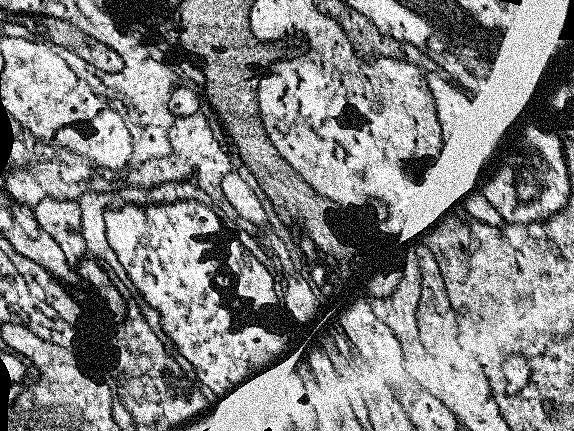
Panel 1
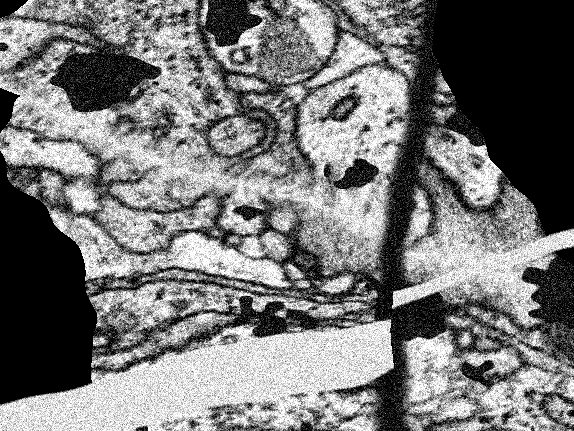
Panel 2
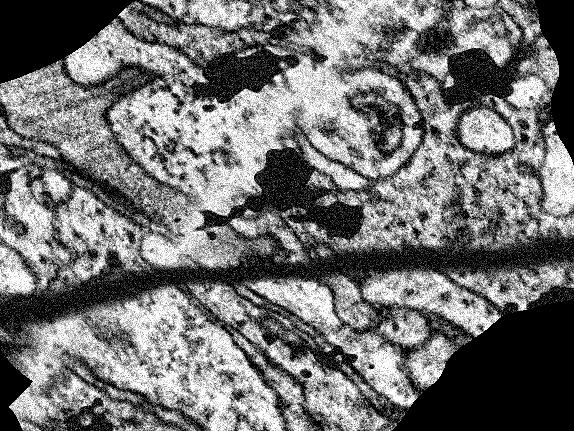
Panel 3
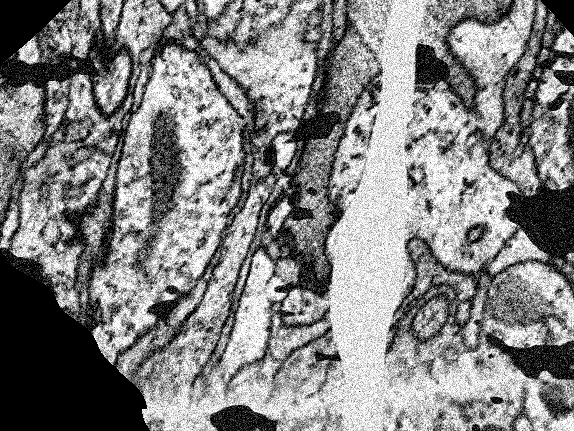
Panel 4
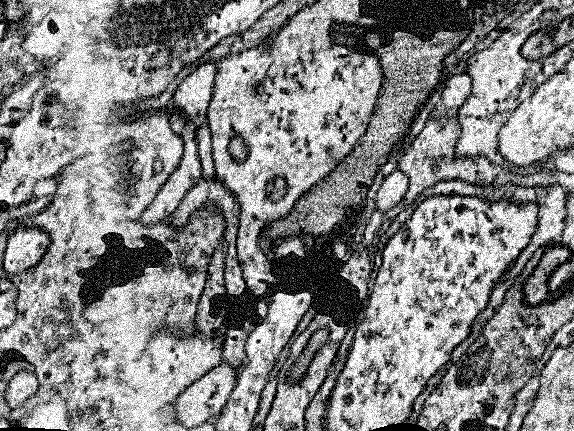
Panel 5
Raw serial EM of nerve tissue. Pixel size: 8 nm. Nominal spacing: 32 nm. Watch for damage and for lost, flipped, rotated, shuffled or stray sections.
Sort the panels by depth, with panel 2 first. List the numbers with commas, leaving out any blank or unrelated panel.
2, 4, 3, 1, 5

